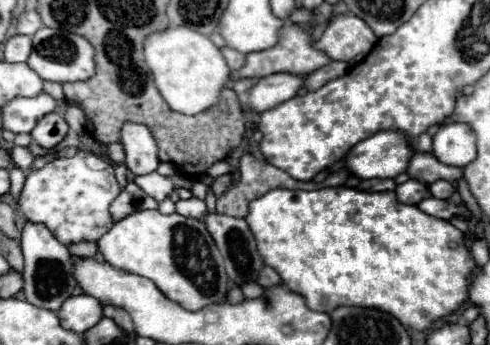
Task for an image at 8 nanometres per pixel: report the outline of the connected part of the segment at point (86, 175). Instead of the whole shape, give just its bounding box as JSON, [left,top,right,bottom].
[19,151,121,245]

